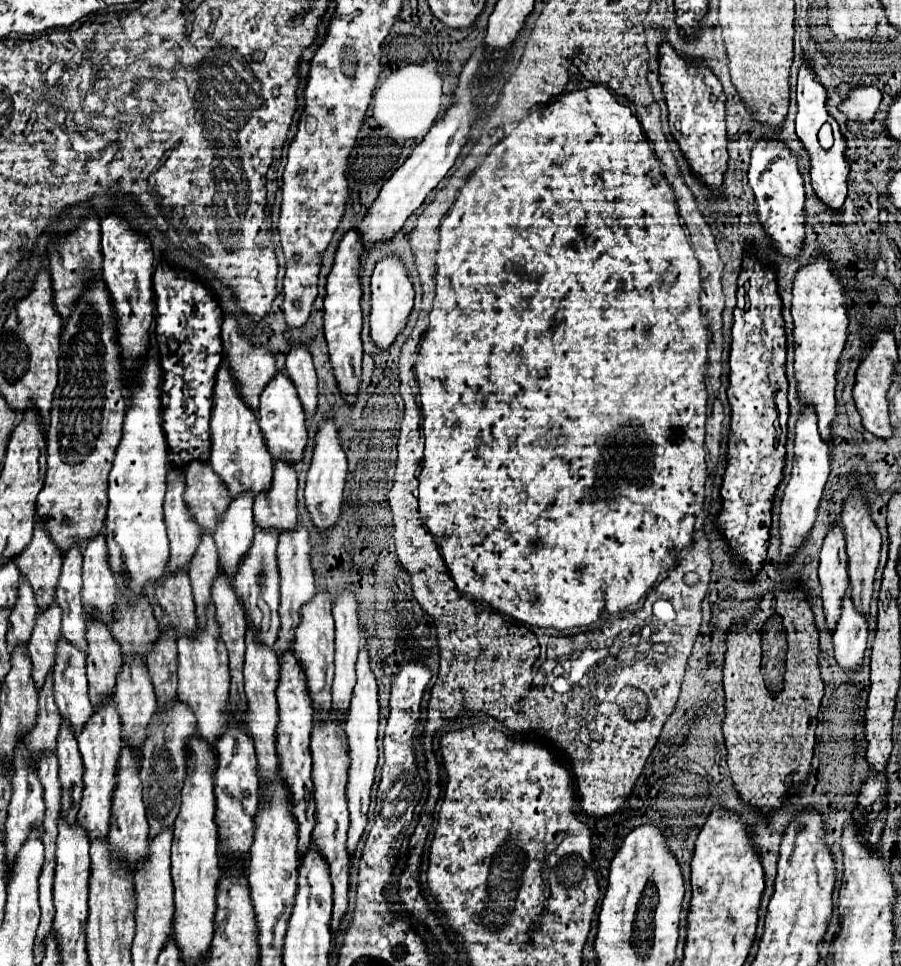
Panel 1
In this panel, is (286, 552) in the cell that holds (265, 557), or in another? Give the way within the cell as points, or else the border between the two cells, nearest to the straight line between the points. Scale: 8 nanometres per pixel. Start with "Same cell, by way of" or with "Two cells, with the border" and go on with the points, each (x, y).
Two cells, with the border (278, 636), (278, 632), (280, 629), (280, 615), (278, 612), (280, 607), (280, 575), (279, 566), (277, 563), (276, 550), (280, 534)

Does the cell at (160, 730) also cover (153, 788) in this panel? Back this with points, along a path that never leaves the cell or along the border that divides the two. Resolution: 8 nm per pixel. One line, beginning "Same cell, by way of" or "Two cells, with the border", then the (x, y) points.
Same cell, by way of (158, 759)

